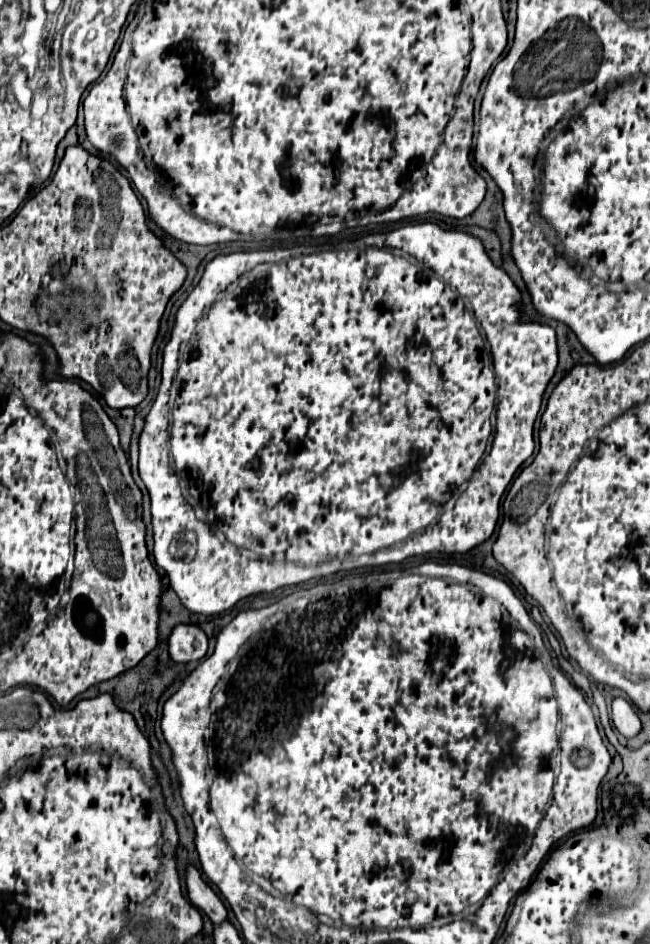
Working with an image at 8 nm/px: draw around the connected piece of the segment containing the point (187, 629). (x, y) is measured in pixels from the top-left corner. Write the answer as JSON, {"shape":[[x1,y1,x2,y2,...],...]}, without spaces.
{"shape":[[179,624,169,634,169,658,173,662,195,662,207,654,207,636,195,624]]}

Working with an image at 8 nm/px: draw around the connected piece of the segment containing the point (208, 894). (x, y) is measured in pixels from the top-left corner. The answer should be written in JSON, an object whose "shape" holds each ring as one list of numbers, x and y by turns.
{"shape":[[189,864,185,868,185,884,187,884,187,894,189,900,203,910,213,924,219,924,223,920,227,920,227,908,223,906,223,902,219,900,219,896,207,886,207,882,201,878,201,872]]}

